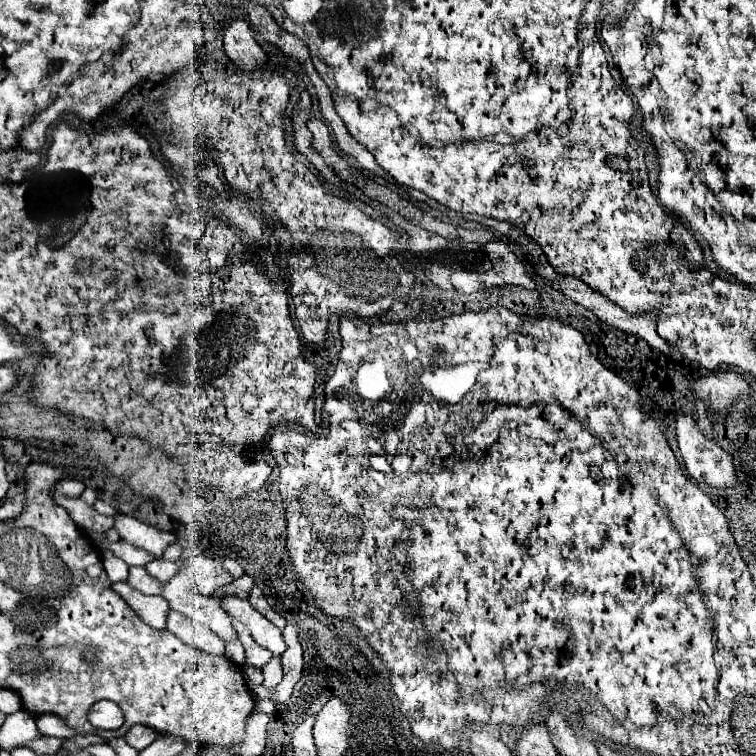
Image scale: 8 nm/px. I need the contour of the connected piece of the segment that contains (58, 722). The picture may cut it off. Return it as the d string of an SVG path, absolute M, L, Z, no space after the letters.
M43 714L41 718L37 718L37 728L43 736L57 736L57 738L69 738L75 736L77 732L73 728L69 728L59 716L53 714Z

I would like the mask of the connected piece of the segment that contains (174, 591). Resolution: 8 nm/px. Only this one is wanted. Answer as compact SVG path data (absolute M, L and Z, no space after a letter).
M173 576L169 582L165 582L161 588L161 596L169 600L171 610L179 610L195 622L207 624L223 641L231 641L237 637L237 631L225 611L219 608L219 604L213 598L199 596L199 592L183 578Z

